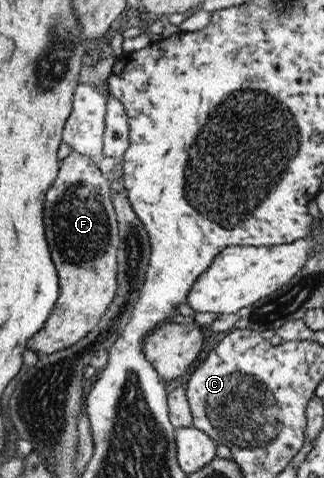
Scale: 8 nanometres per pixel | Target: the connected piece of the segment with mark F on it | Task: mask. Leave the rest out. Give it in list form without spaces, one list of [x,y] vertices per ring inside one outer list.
[[[72,151],[60,161],[56,179],[47,190],[43,208],[45,237],[58,273],[60,289],[49,319],[47,319],[43,328],[27,341],[26,348],[35,350],[41,355],[56,353],[56,351],[81,341],[87,333],[95,329],[102,315],[109,309],[115,293],[117,293],[116,257],[120,246],[120,237],[110,184],[107,176],[99,170],[97,159]]]

